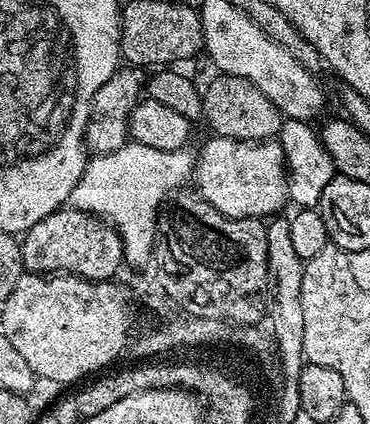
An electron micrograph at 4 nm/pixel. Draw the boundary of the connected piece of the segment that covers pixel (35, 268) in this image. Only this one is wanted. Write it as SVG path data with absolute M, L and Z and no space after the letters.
M71 205L42 217L38 225L23 232L19 242L24 271L33 275L63 273L80 279L112 281L117 278L120 267L125 266L124 246L111 223Z

